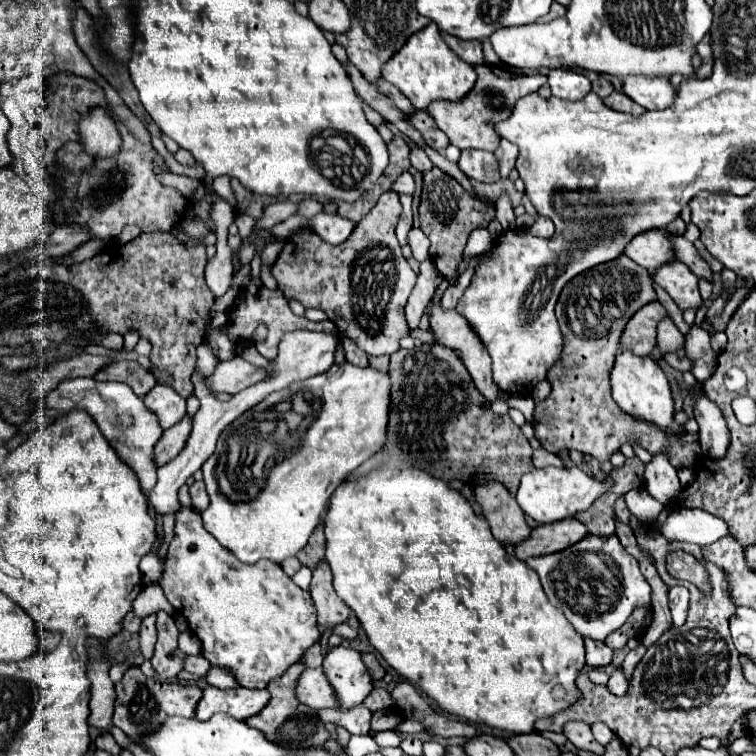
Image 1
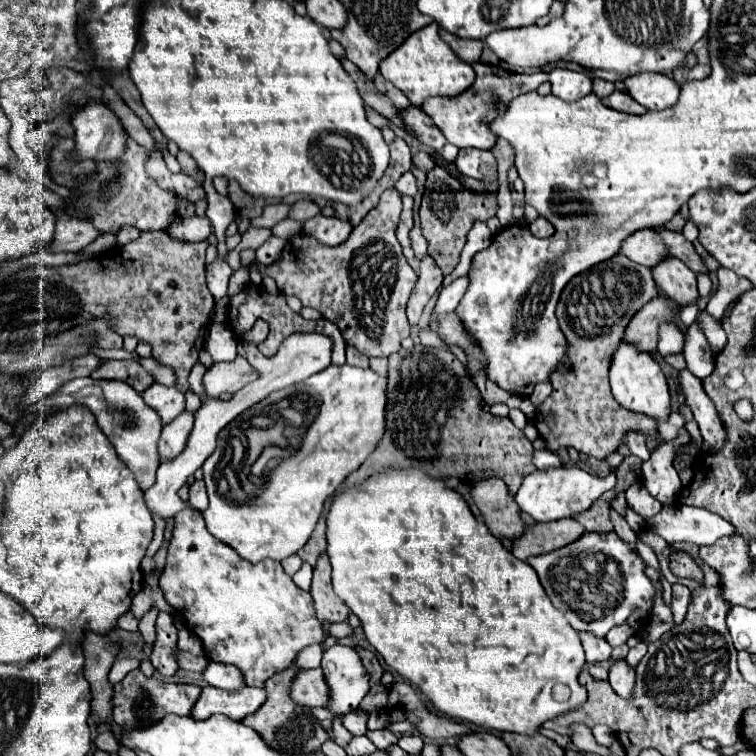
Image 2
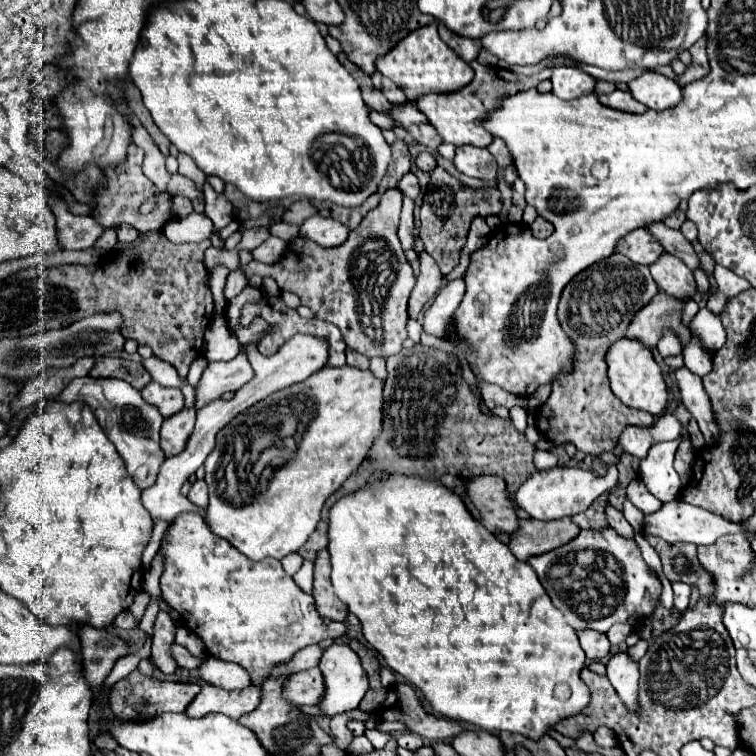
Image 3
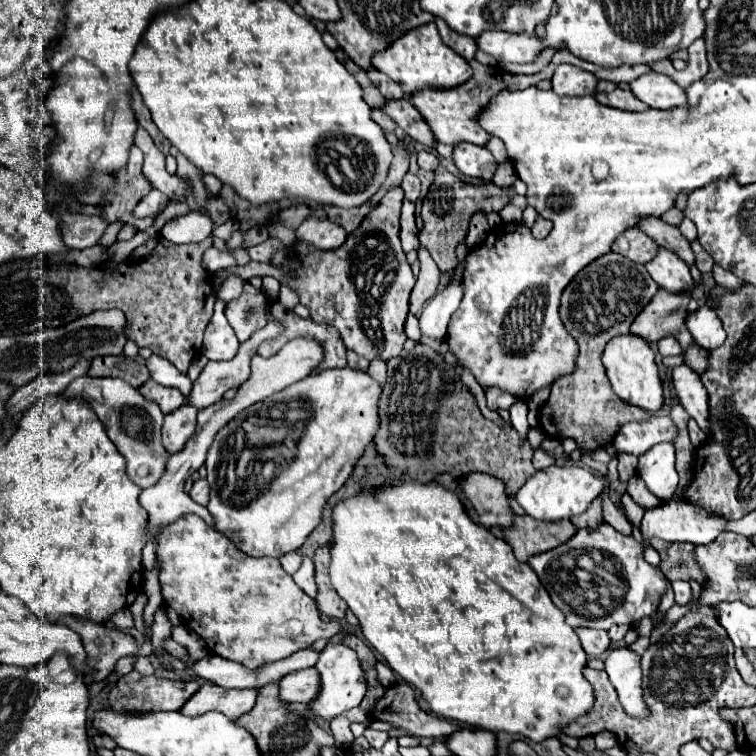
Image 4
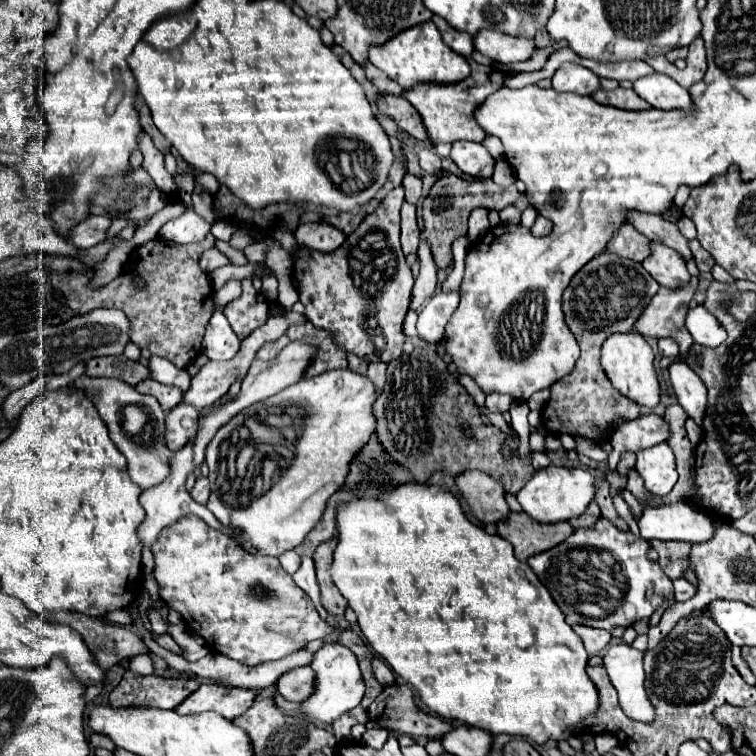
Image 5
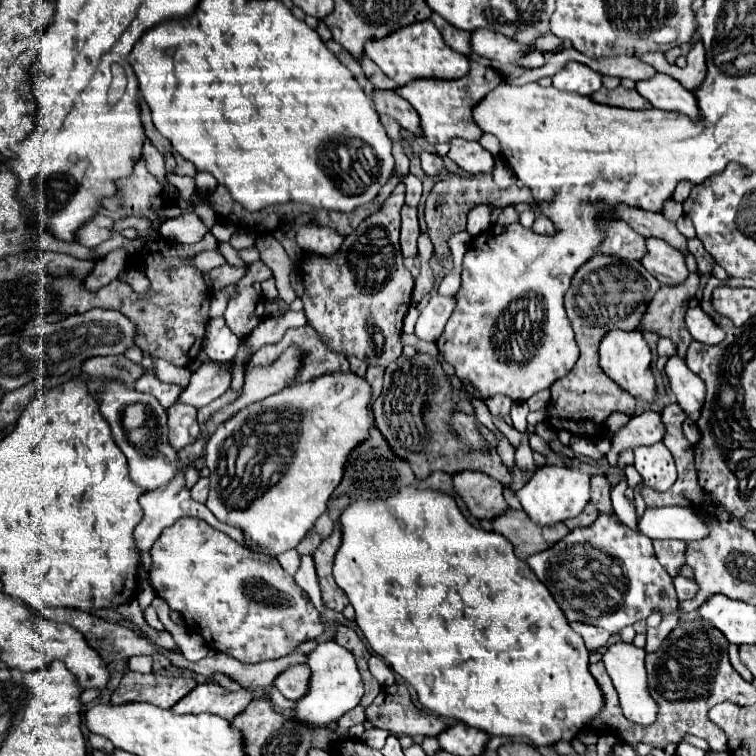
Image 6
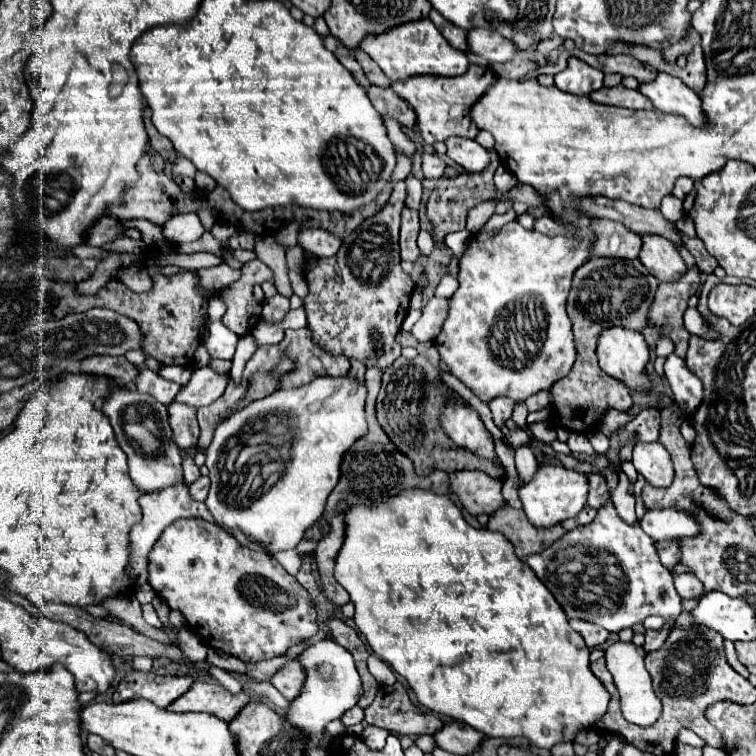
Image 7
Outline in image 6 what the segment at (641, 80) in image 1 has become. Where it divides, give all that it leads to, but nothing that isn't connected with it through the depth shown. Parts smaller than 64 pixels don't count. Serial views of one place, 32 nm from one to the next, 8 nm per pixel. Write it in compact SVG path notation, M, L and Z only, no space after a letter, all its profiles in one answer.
M656 74L650 80L636 82L636 90L658 110L680 112L690 120L698 120L698 100L694 92L682 88L680 82L668 74Z

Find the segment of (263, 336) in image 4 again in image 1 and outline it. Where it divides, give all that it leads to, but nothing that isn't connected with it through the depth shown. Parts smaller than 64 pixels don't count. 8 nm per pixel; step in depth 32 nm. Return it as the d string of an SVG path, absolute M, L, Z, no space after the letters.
M236 356L228 362L218 362L214 372L206 378L206 384L208 384L210 394L218 394L218 392L236 394L262 378L264 378L262 370L258 370L244 358Z

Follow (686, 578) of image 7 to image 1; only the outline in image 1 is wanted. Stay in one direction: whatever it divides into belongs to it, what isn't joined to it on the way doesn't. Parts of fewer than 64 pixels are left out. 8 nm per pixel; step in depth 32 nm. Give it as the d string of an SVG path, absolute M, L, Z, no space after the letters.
M684 586L670 588L670 610L672 610L672 624L682 626L688 612L688 590Z

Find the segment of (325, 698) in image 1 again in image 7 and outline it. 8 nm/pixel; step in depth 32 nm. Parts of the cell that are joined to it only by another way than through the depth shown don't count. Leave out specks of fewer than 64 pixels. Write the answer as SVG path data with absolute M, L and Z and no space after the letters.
M298 660L286 662L274 676L270 676L270 684L288 700L294 700L300 694L304 682L304 670Z

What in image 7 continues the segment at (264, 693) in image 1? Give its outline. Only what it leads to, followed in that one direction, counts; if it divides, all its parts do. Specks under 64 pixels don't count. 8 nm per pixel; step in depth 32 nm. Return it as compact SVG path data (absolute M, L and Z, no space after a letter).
M196 680L194 686L190 686L190 690L182 694L182 698L176 698L166 710L170 712L210 712L230 722L248 702L250 702L248 692L230 694L218 682Z

